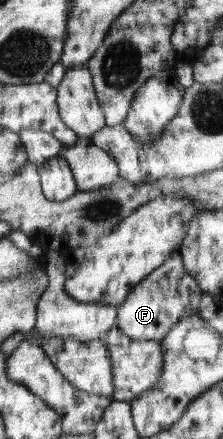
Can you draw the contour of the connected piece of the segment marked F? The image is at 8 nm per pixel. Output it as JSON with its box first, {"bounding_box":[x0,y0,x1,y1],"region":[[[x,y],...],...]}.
{"bounding_box":[115,248,202,341],"region":[[[178,248],[153,272],[144,276],[116,307],[115,327],[132,340],[160,341],[179,319],[196,312],[202,290],[183,268]]]}

